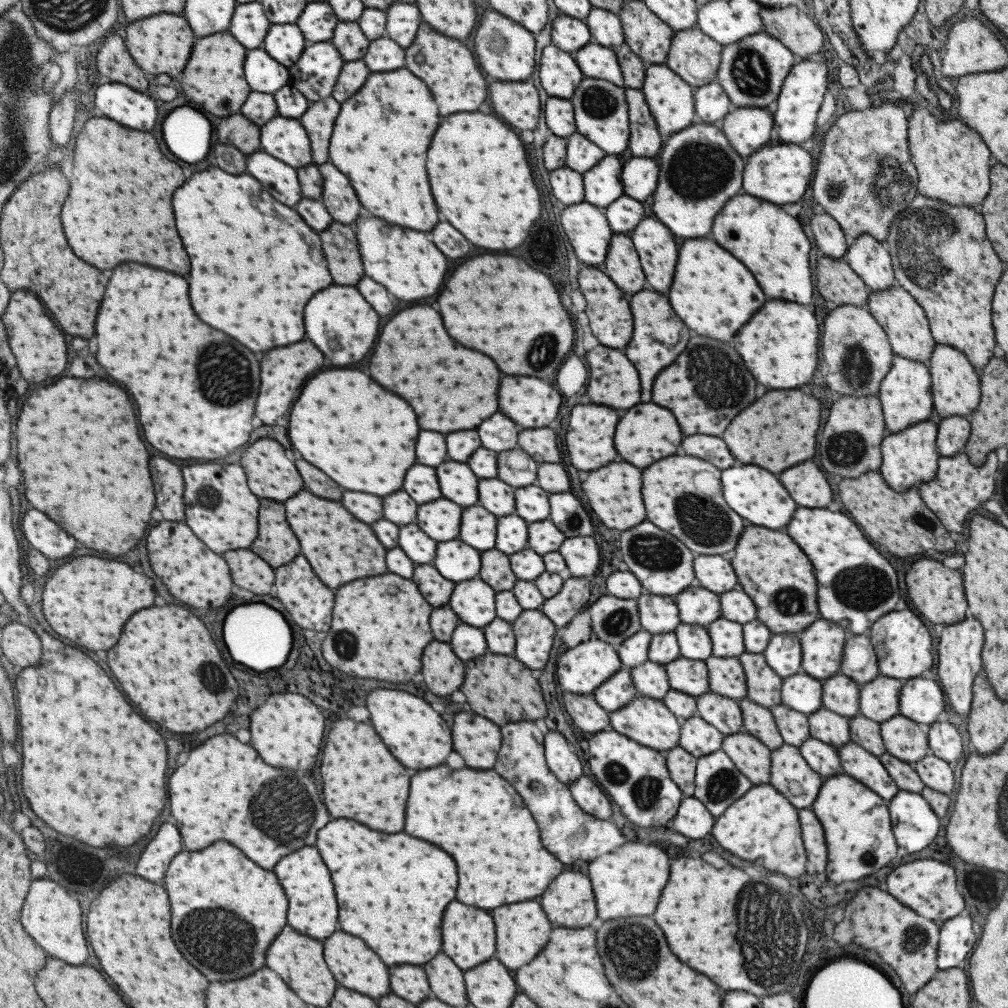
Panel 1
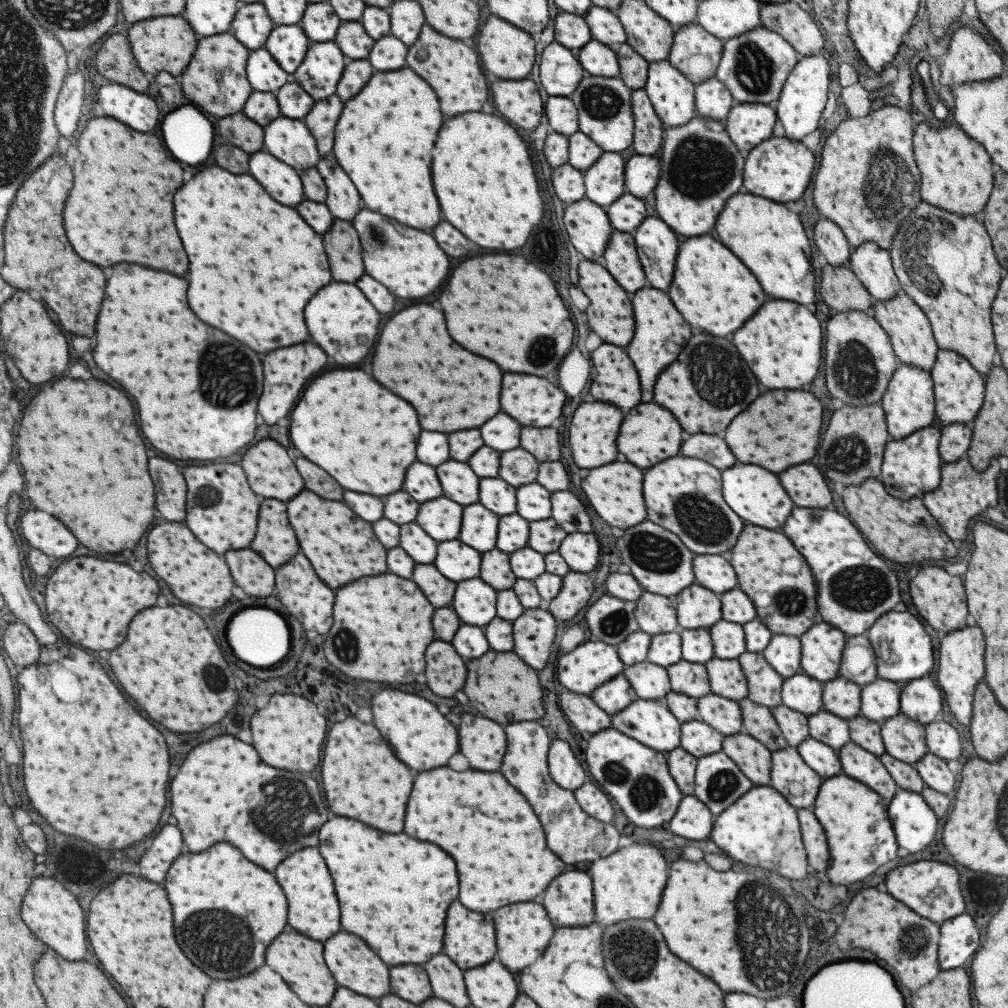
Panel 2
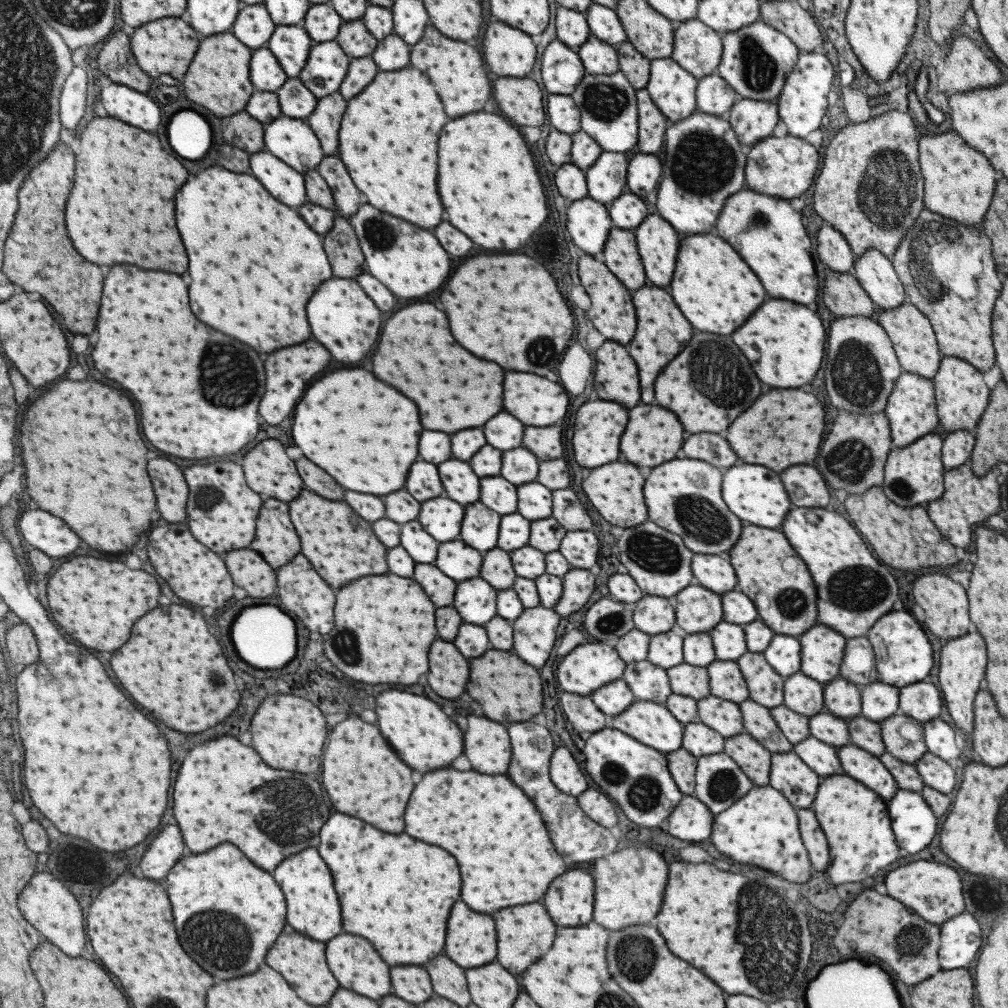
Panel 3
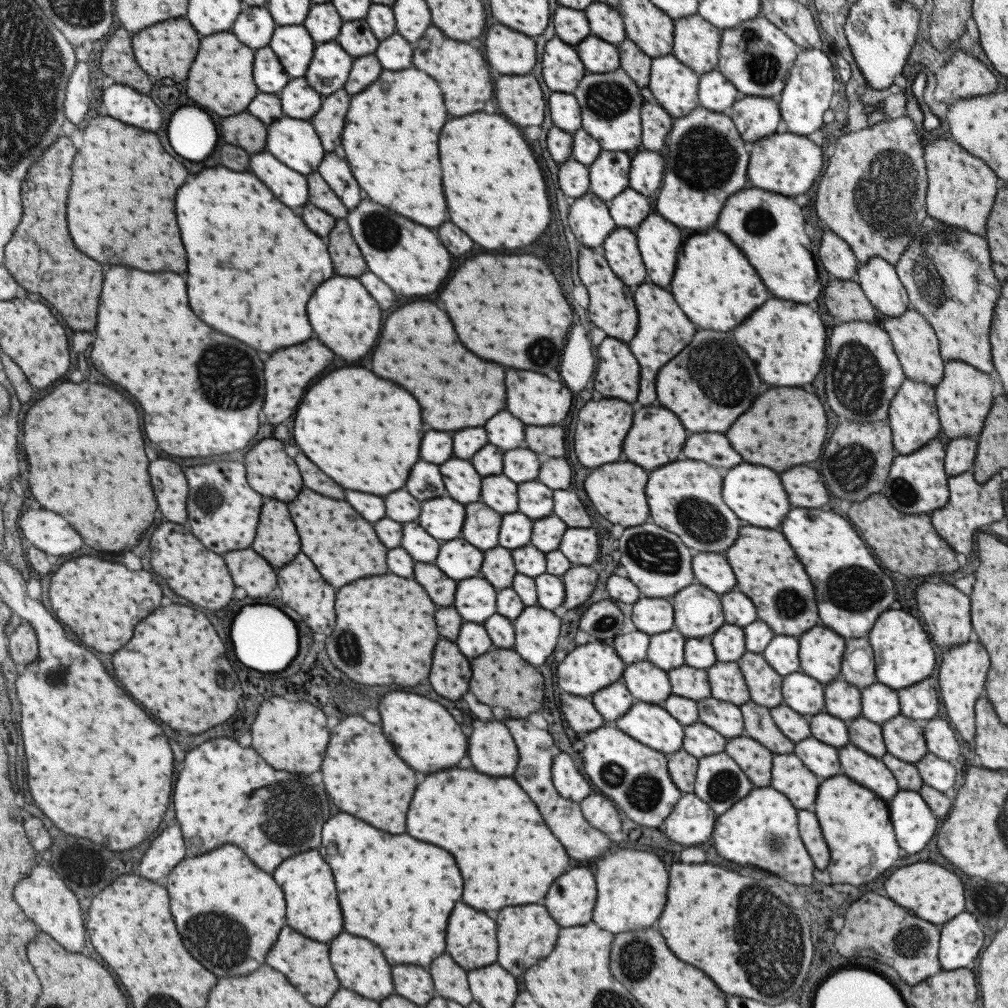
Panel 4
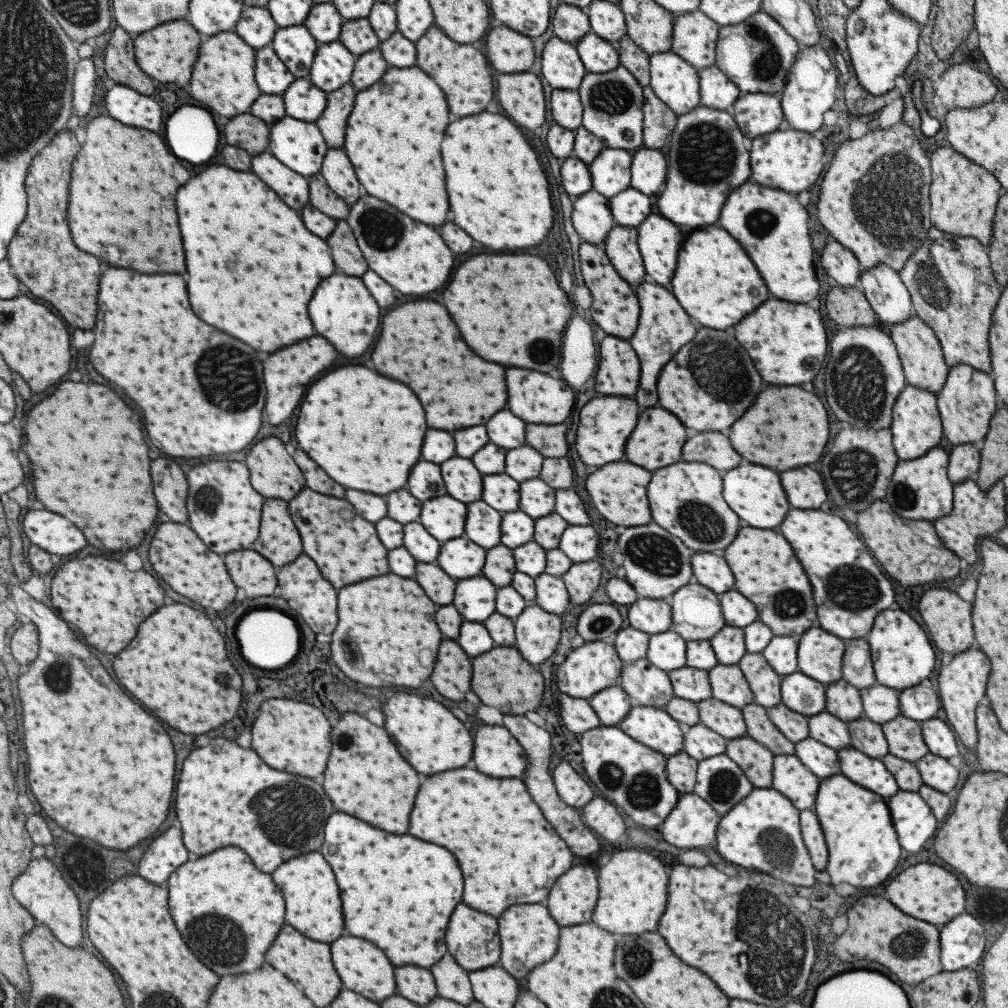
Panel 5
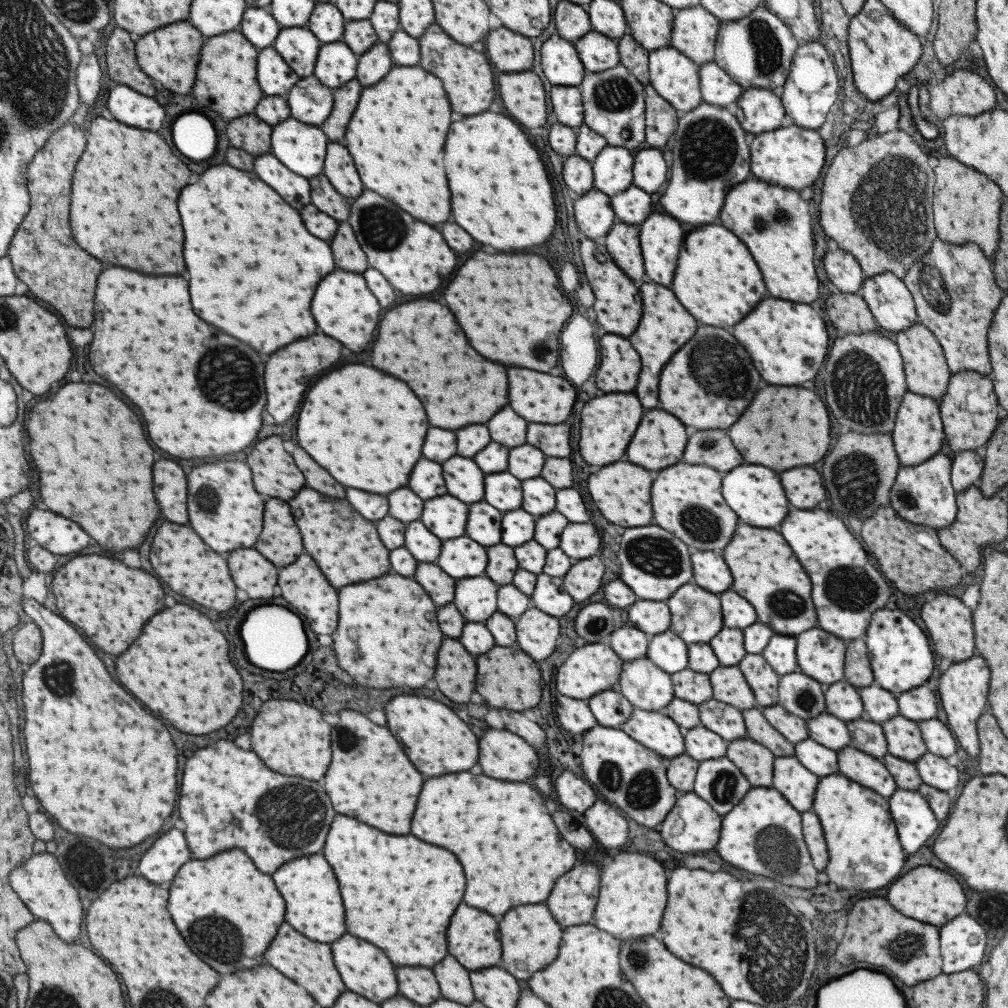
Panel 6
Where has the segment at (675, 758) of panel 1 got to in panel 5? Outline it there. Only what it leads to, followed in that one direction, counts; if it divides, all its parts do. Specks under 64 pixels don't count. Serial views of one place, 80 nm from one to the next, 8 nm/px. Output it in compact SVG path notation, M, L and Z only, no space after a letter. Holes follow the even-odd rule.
M682 750L673 756L666 757L664 771L669 784L679 794L691 793L696 779L698 761L687 756Z

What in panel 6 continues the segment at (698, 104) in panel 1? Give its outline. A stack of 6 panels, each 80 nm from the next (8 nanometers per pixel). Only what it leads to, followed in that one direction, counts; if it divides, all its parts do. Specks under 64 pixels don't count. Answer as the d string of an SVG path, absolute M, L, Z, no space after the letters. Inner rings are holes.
M715 61L698 65L698 81L702 101L720 107L736 102L743 91Z

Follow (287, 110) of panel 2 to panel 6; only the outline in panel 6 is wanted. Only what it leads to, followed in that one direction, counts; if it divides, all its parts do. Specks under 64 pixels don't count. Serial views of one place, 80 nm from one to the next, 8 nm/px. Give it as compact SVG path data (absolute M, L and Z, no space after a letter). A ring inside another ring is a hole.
M313 75L298 78L285 94L289 116L303 124L320 127L333 106L333 95Z

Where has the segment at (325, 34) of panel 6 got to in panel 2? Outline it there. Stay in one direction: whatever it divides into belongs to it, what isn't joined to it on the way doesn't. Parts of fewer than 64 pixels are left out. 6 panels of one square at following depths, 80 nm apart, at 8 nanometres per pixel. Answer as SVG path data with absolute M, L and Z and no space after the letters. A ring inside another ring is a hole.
M327 2L307 3L299 27L311 43L332 41L342 20Z

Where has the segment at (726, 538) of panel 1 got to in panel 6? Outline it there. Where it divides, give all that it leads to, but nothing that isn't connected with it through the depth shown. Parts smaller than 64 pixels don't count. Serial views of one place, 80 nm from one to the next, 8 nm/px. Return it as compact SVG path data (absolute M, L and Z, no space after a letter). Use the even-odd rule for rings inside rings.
M673 464L669 468L663 468L653 484L651 484L651 506L653 506L653 522L659 528L665 528L677 539L682 540L688 547L695 546L697 550L717 550L723 548L729 538L733 536L733 530L737 526L737 516L727 508L727 504L721 498L719 492L721 486L721 474L709 466L691 466L691 464Z

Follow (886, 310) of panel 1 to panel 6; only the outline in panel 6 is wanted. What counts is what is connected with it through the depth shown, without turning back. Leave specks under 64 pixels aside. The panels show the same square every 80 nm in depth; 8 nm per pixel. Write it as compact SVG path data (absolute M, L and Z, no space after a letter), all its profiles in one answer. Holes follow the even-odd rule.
M916 321L909 328L895 332L892 338L902 358L906 390L938 401L945 394L951 374L948 371L942 348L933 333Z

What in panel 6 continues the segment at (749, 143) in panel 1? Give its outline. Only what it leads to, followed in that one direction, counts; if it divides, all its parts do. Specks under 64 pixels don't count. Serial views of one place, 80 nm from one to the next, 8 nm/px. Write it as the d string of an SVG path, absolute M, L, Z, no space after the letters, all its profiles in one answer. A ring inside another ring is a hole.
M747 88L736 100L737 110L733 112L744 132L758 135L781 126L784 108L777 91L763 88Z

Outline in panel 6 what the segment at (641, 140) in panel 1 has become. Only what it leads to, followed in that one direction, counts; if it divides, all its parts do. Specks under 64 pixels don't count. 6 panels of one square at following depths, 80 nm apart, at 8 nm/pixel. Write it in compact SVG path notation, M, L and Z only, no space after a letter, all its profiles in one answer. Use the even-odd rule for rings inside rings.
M650 85L644 88L644 140L659 149L674 134L679 114Z

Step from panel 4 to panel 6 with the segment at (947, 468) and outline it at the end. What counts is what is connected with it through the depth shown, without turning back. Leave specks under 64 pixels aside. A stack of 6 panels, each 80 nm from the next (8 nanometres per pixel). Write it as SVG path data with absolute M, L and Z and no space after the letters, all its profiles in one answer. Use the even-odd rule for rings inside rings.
M964 450L955 453L950 464L950 483L952 489L963 492L973 484L977 483L982 473L984 462L978 458L975 451Z

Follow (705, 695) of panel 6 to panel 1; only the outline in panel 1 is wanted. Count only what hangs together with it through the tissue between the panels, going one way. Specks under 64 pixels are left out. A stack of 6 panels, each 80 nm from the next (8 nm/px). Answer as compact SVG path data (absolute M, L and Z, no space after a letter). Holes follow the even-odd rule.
M677 657L664 665L671 689L696 697L708 692L706 664L701 660Z

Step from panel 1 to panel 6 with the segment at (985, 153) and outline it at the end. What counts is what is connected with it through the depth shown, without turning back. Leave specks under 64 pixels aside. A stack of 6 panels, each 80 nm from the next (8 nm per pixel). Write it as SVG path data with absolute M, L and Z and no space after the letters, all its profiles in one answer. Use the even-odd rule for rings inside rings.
M947 154L945 158L938 159L933 172L932 221L936 238L949 244L972 242L981 249L985 258L992 264L1000 239L999 211L1003 196L999 187L984 174L957 162Z

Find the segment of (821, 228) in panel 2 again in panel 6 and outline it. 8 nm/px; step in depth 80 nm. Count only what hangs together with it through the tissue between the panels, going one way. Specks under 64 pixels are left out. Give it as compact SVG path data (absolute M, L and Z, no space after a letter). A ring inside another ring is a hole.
M837 247L824 254L823 268L828 280L840 292L856 294L864 281L862 270L857 261L844 250Z

